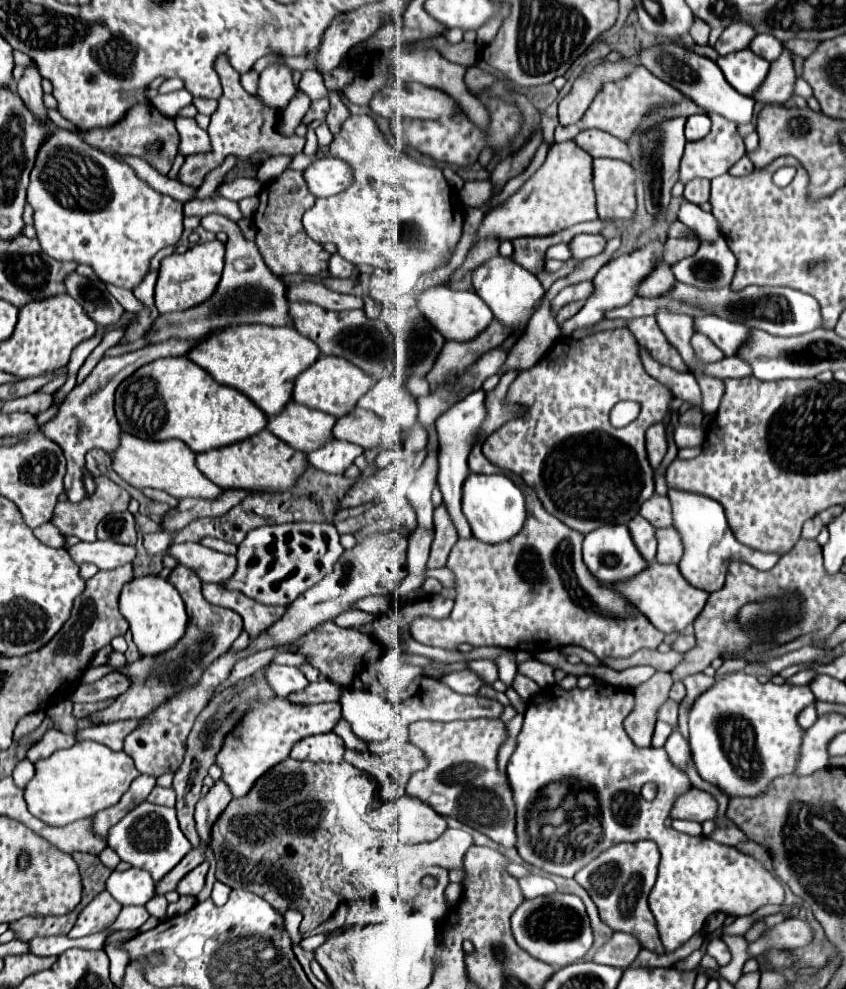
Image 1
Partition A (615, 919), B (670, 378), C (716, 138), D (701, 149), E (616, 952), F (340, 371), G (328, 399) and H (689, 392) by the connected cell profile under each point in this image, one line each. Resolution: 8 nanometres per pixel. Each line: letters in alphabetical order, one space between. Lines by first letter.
A
B H
C D
E
F G

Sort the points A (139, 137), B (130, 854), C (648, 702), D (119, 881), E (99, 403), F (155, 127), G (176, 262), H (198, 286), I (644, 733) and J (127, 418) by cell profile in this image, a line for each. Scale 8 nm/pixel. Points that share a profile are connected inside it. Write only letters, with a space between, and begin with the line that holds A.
A F
B
C I
D
E
G H
J

